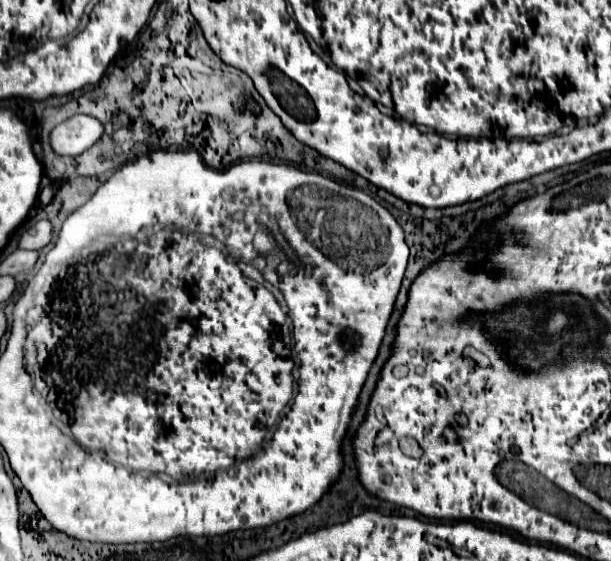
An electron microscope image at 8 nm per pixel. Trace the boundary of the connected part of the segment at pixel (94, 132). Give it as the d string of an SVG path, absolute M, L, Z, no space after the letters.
M78 113L54 127L50 135L52 149L58 155L80 155L98 143L104 135L104 123L92 115Z

